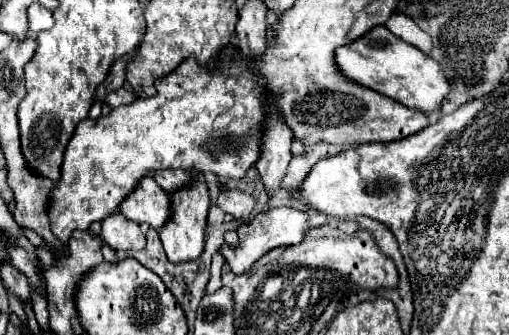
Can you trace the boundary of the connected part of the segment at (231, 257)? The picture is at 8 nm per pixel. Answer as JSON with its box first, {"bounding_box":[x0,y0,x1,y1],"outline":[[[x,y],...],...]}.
{"bounding_box":[219,208,309,274],"outline":[[[269,208],[267,212],[257,214],[249,224],[241,224],[237,234],[239,234],[239,242],[235,246],[231,244],[223,244],[219,248],[219,252],[225,258],[225,264],[231,268],[233,274],[243,274],[247,272],[265,252],[277,248],[277,246],[291,246],[291,244],[299,244],[309,228],[307,224],[309,214],[299,212],[295,208]]]}

